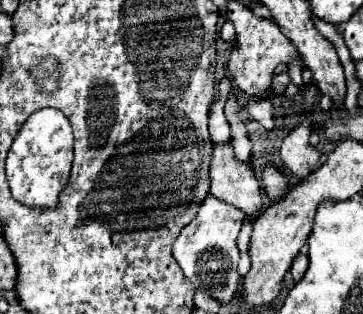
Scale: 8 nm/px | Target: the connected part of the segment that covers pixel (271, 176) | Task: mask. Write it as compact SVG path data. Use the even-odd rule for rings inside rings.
M267 167L267 169L263 171L263 187L265 187L269 199L273 199L273 201L285 195L285 187L287 187L289 183L291 183L291 181L289 181L283 173L279 173L275 167Z

